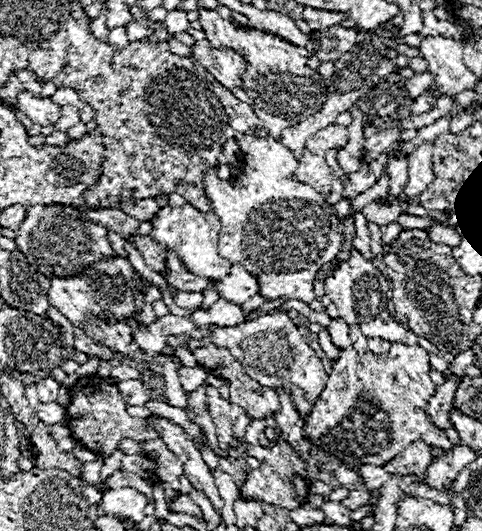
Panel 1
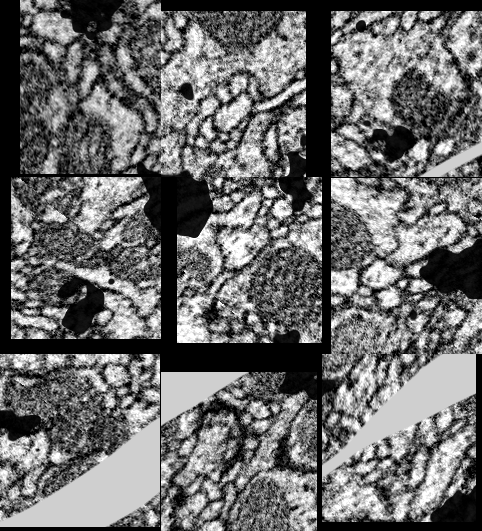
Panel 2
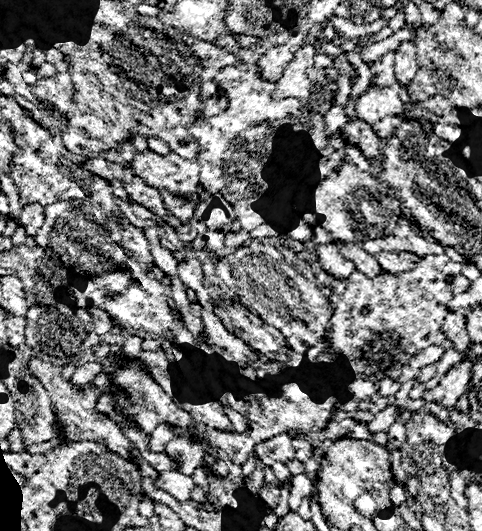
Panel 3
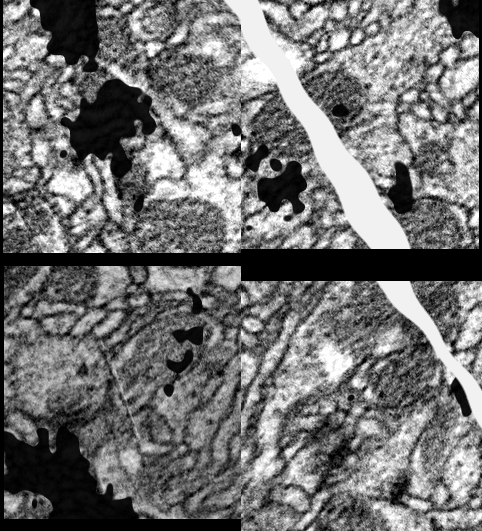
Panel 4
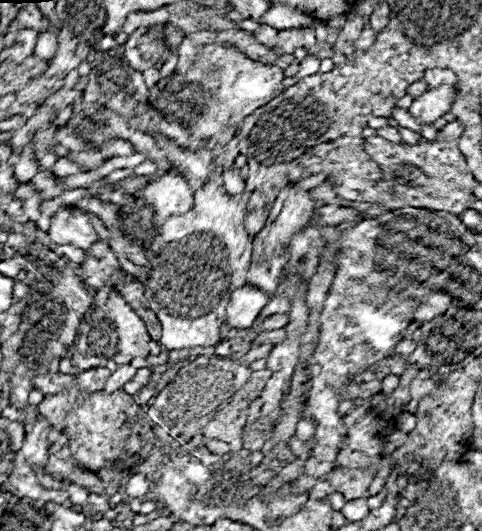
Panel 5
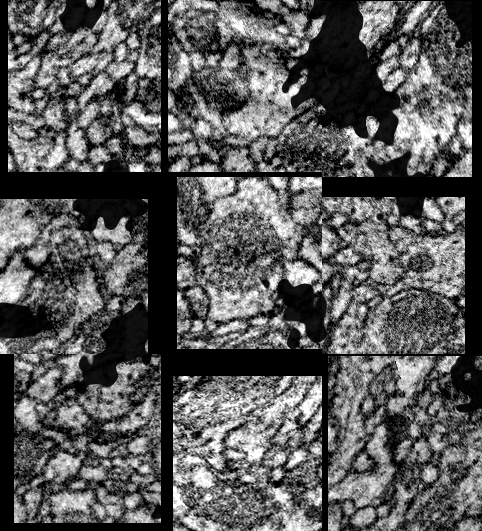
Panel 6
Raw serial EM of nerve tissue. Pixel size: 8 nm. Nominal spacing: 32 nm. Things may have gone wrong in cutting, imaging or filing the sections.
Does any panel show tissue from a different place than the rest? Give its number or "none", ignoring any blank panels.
none

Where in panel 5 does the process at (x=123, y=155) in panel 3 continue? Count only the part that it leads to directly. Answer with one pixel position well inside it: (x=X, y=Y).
(x=432, y=176)

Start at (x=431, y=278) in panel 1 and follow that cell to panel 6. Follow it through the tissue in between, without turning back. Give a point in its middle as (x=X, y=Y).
(x=63, y=293)

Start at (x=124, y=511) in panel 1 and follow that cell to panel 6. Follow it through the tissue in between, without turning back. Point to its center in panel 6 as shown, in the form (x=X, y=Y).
(x=366, y=516)

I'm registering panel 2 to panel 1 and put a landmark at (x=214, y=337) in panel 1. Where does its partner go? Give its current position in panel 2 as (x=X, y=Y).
(x=398, y=318)

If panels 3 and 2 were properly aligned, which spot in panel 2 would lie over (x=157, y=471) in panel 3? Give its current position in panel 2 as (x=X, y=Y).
(x=217, y=518)

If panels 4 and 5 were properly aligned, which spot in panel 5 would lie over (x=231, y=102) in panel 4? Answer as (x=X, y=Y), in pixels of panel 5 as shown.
(x=223, y=119)

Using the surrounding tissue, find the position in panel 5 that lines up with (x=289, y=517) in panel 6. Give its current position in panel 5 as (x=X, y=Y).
(x=275, y=492)

